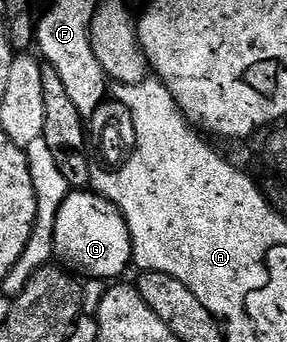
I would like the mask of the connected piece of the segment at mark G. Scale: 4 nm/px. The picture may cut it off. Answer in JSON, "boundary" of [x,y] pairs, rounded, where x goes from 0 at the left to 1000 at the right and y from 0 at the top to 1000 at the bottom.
{"boundary":[[[254,556],[195,635],[185,740],[223,787],[279,810],[394,825],[460,775],[463,705],[436,637],[394,591],[310,556]]]}

